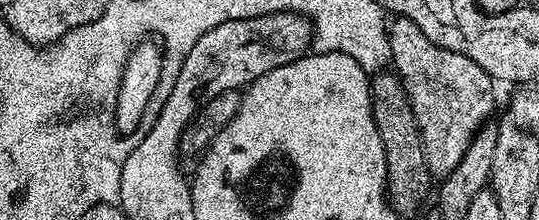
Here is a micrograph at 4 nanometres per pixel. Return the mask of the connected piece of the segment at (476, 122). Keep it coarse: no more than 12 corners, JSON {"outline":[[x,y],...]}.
{"outline":[[390,21],[432,177],[457,167],[492,119],[496,81],[477,62]]}

